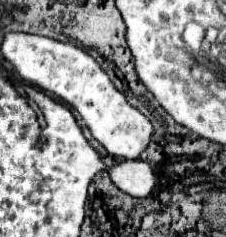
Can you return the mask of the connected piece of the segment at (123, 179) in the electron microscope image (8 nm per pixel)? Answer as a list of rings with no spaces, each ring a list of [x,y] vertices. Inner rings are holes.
[[[123,160],[111,168],[115,186],[119,186],[119,190],[127,192],[129,196],[147,198],[157,184],[153,168],[143,160]]]

